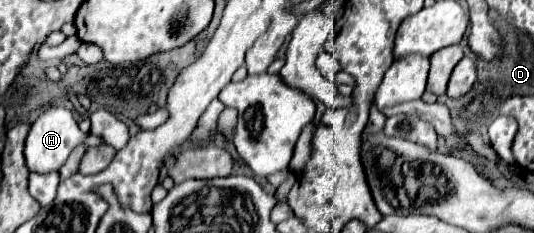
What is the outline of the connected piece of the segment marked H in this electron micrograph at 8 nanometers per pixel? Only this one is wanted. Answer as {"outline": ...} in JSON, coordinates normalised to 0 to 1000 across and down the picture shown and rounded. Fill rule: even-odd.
{"outline":[[[92,459],[58,536],[58,562],[51,579],[51,605],[47,605],[51,717],[54,717],[54,734],[69,734],[69,742],[110,734],[110,717],[125,691],[129,657],[152,614],[159,614],[165,627],[182,627],[193,618],[193,601],[187,588],[170,579],[170,571],[155,571],[148,554],[144,519],[137,511],[137,485],[129,468],[122,468],[122,459]]]}

